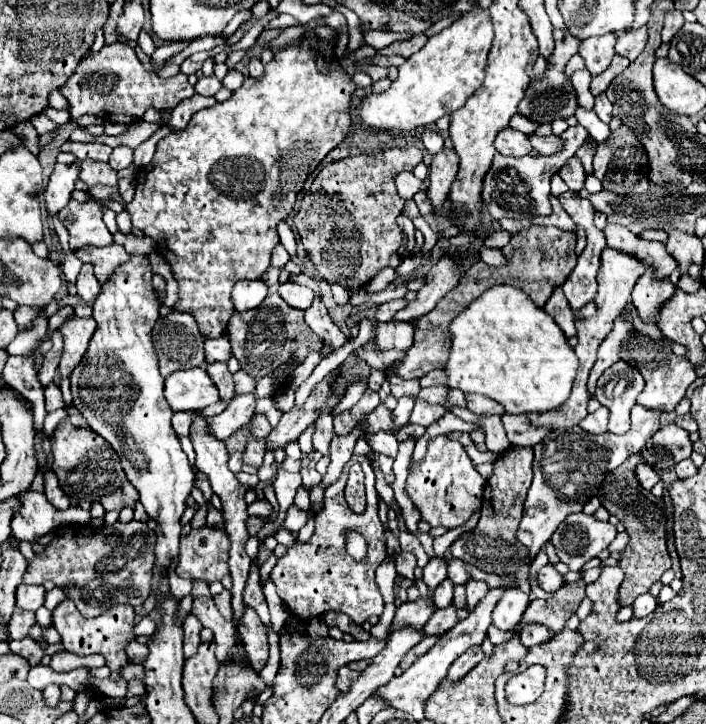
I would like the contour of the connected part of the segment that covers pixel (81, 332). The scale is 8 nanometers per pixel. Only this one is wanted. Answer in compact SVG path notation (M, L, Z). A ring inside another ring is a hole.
M71 315L67 317L67 321L59 327L61 335L63 335L63 355L59 361L59 373L61 377L69 377L71 371L75 369L75 365L79 365L85 347L89 345L93 333L95 333L95 321L91 317L77 317Z

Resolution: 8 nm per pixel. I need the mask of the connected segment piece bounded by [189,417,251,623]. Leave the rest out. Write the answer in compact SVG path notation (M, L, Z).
M195 417L189 437L191 437L195 453L197 453L197 469L201 469L209 477L213 491L221 497L221 503L223 503L221 515L223 515L223 521L225 521L225 531L229 533L229 543L231 543L231 549L229 549L229 573L231 573L231 579L233 579L231 605L233 605L233 621L237 623L237 621L241 621L241 609L245 609L243 591L245 591L245 585L247 585L247 569L251 565L251 557L245 553L245 541L249 539L249 533L247 533L249 513L247 513L247 503L245 503L247 485L239 483L235 473L229 471L229 467L227 467L227 459L229 459L227 449L221 441L217 441L213 435L207 433L205 417Z

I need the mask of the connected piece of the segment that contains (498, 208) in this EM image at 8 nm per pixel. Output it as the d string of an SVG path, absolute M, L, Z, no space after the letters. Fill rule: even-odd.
M569 127L563 135L563 149L555 155L543 157L543 155L525 155L525 157L505 157L505 155L495 155L493 159L493 167L491 171L485 175L483 181L483 203L485 209L491 213L493 219L533 219L535 215L549 215L551 203L549 203L549 183L551 177L563 167L563 163L575 155L575 151L583 145L583 141L587 139L587 131L583 127Z

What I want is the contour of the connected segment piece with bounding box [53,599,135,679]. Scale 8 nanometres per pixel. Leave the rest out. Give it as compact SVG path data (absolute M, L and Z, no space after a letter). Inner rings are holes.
M71 599L61 601L53 609L53 627L59 631L63 647L75 655L91 655L91 653L103 655L107 659L107 667L111 669L111 679L119 679L121 677L119 669L127 665L125 645L133 637L133 619L135 619L135 611L131 605L117 605L93 619L81 617L81 613L77 613L77 607L73 605Z

